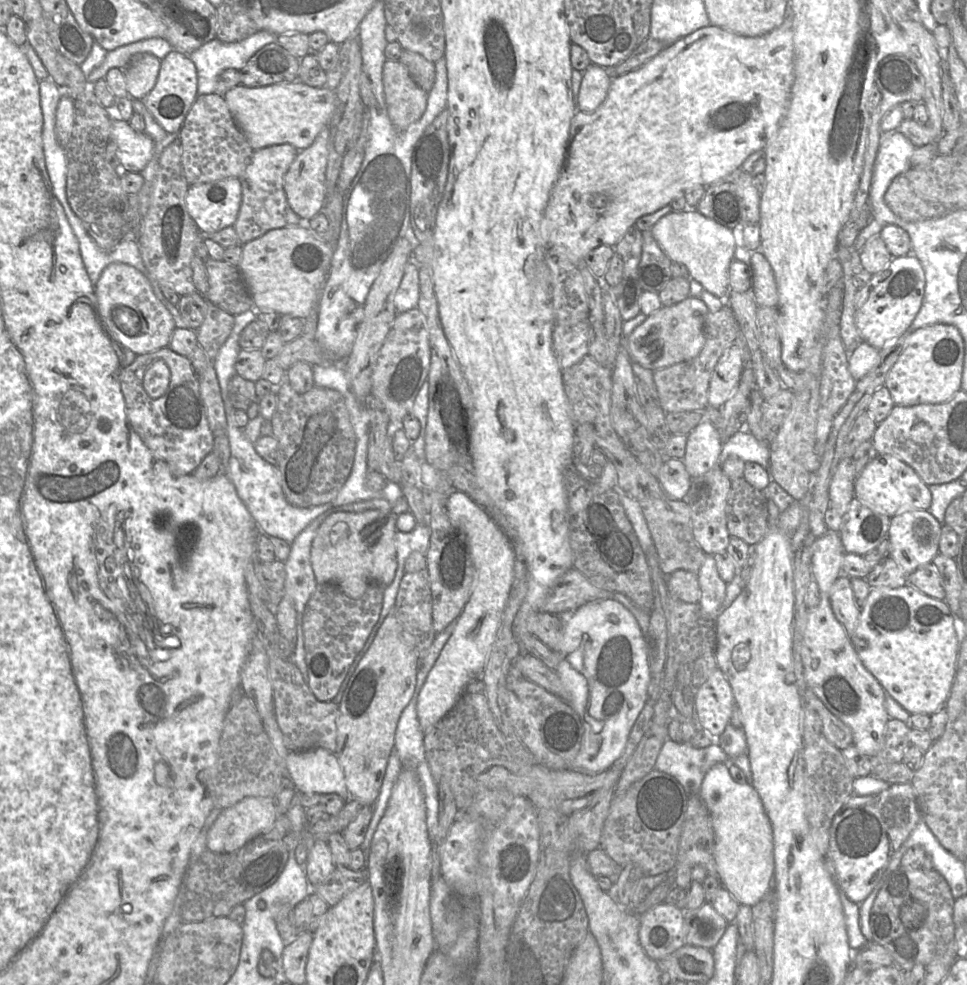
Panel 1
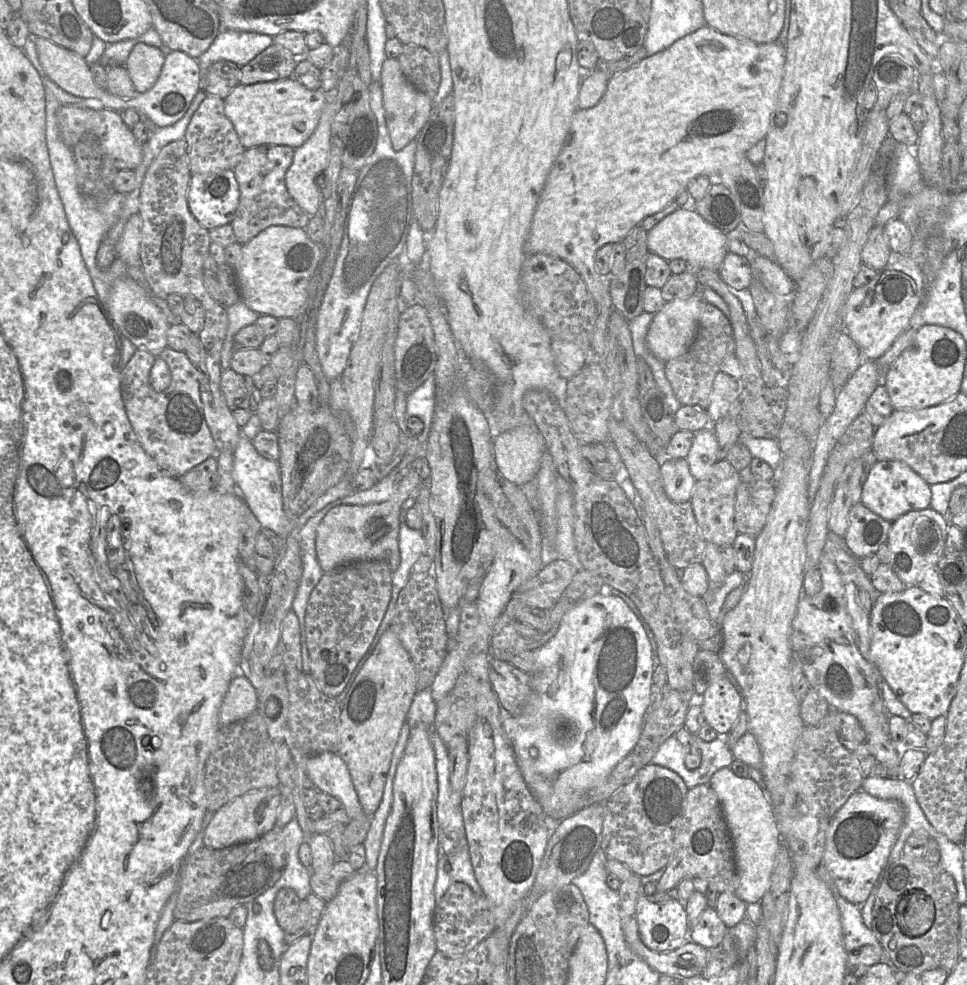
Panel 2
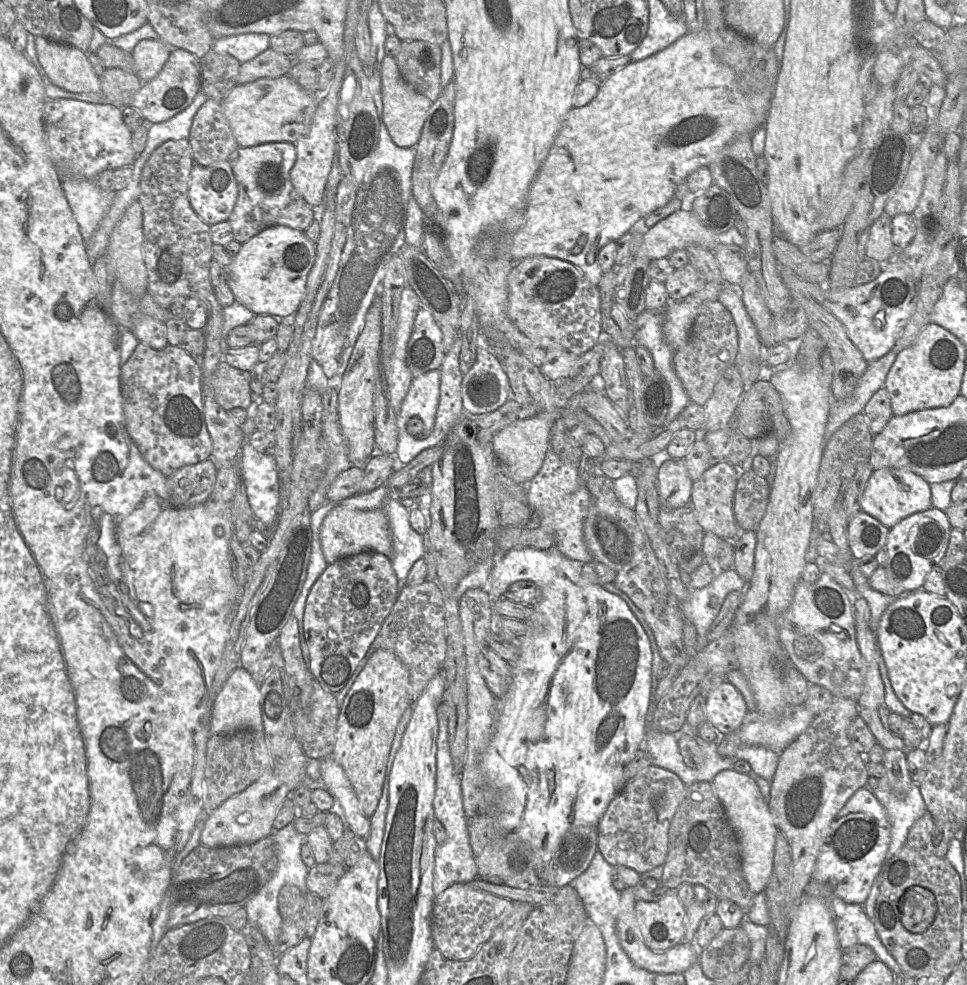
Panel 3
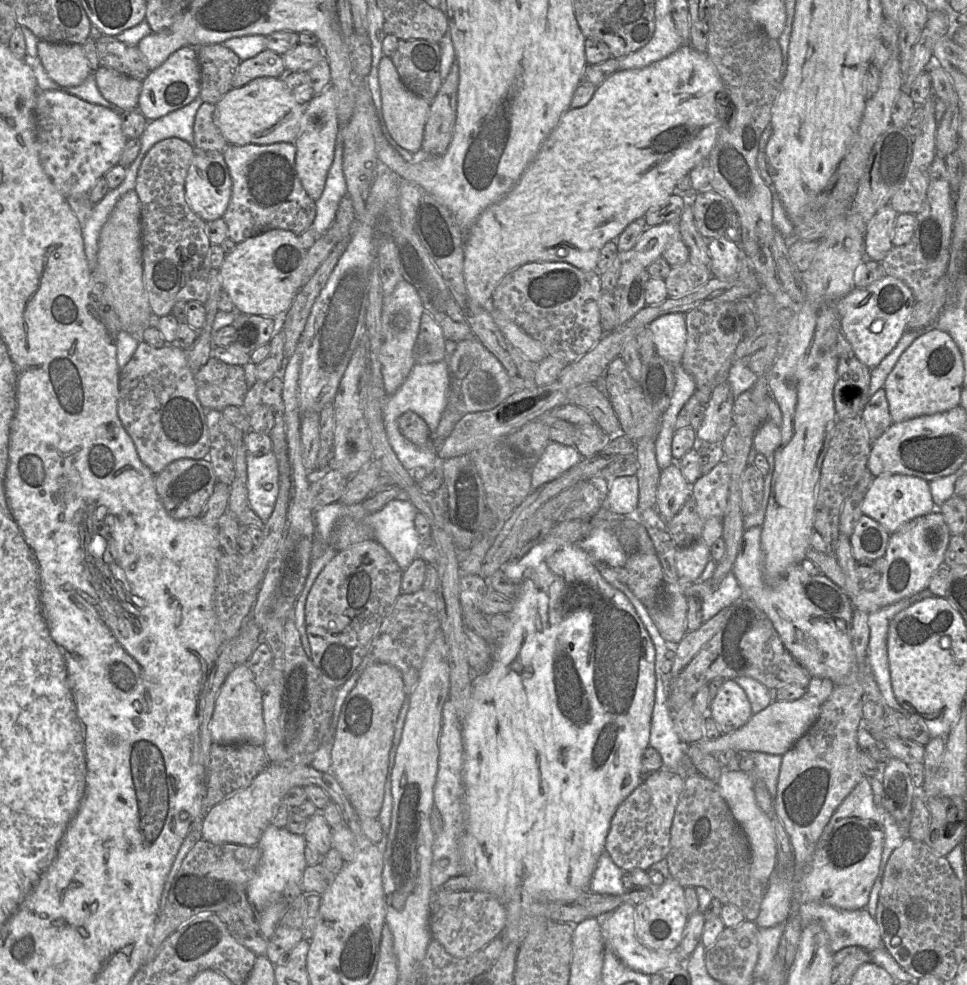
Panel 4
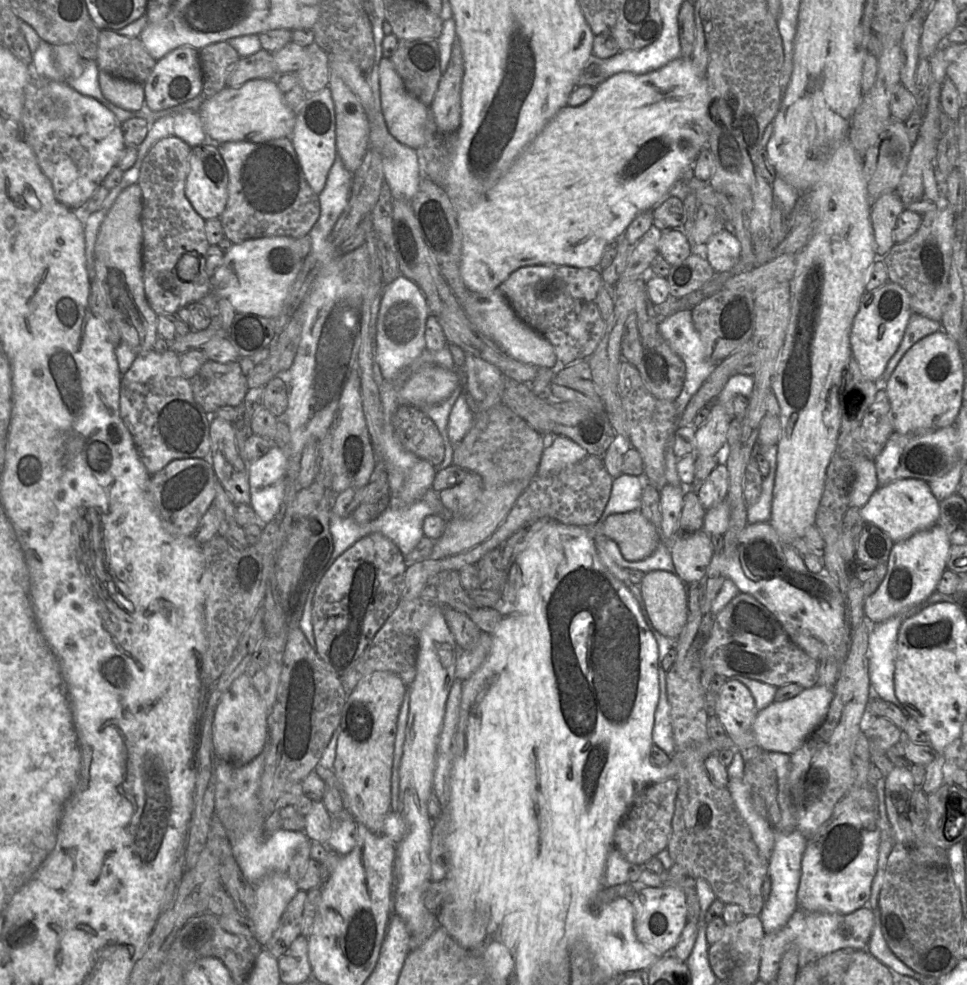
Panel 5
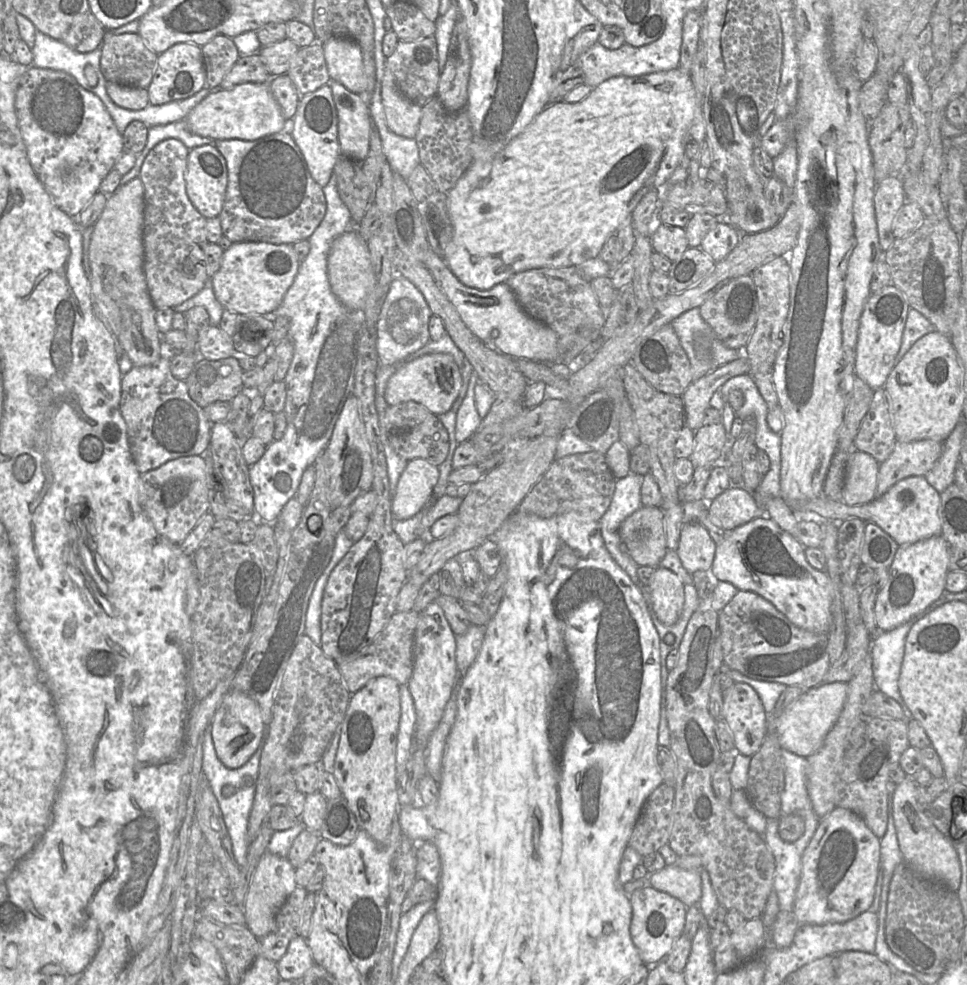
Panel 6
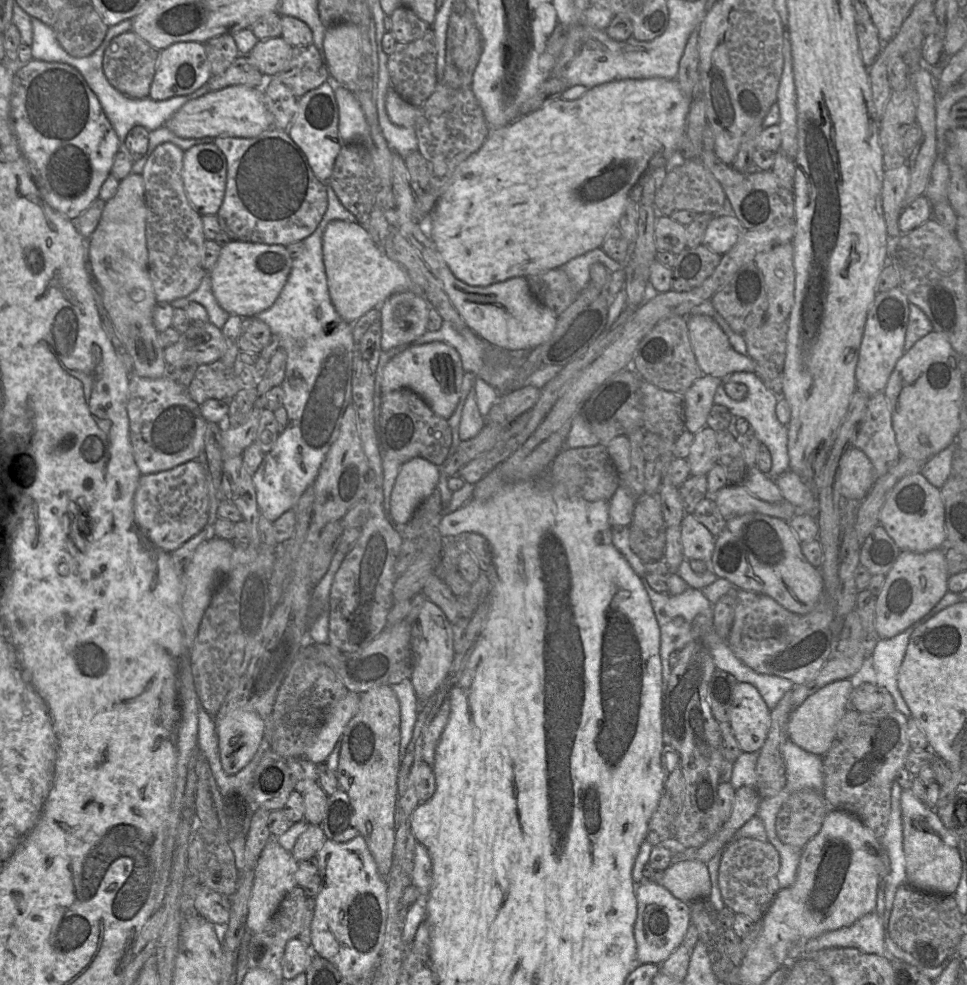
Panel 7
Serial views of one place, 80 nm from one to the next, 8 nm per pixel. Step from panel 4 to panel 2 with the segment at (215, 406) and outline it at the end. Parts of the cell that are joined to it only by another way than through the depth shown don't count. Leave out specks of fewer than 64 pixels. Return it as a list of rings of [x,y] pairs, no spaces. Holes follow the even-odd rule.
[[[231,368],[222,370],[221,390],[225,402],[231,411],[238,408],[250,409],[254,378],[243,376]]]

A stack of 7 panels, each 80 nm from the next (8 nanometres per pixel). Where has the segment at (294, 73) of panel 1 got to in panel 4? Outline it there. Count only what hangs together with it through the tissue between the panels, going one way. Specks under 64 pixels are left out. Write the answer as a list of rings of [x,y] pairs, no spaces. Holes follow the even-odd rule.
[[[265,49],[255,57],[240,62],[232,80],[232,87],[242,87],[258,77],[283,77],[286,72],[282,55]]]

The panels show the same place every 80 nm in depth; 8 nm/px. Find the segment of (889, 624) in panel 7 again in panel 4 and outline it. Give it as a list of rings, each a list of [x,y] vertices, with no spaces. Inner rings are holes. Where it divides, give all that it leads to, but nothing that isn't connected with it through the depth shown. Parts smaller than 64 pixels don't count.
[[[937,509],[902,525],[890,535],[880,584],[873,591],[861,589],[857,595],[850,595],[853,607],[871,613],[926,590],[932,575],[944,564],[951,536],[942,513]]]

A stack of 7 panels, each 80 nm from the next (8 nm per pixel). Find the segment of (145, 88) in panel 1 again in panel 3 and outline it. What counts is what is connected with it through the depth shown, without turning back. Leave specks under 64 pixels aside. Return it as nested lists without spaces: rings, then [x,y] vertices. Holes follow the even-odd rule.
[[[143,39],[135,45],[131,52],[135,74],[143,83],[159,74],[172,49],[160,39]]]

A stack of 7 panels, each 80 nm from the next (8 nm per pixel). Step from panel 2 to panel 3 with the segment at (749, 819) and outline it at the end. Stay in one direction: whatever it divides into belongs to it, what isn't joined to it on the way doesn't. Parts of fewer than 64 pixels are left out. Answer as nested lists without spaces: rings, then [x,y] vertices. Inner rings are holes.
[[[726,769],[717,773],[711,783],[738,837],[743,873],[749,888],[753,893],[759,894],[765,891],[773,871],[776,837],[779,833],[768,802],[750,774]]]

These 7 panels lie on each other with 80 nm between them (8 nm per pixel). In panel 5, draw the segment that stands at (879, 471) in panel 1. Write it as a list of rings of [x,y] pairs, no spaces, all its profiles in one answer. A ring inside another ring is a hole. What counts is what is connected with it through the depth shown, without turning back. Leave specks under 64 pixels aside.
[[[909,478],[879,486],[868,502],[859,508],[859,512],[865,522],[877,526],[896,543],[937,525],[940,518],[940,502],[926,481]]]

